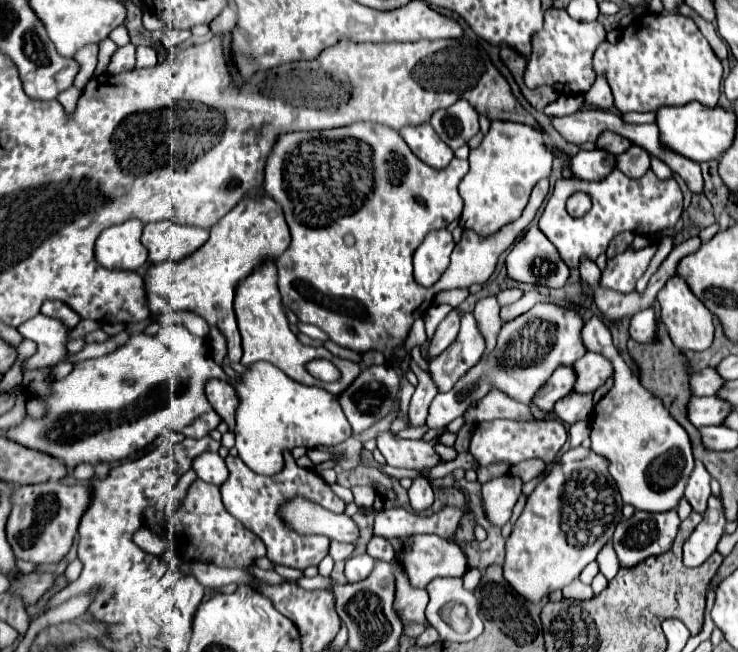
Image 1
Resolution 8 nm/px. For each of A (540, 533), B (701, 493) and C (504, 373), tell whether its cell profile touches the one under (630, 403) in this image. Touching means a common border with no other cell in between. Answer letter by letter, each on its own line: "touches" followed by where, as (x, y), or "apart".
A: touches (609, 473)
B: touches (688, 478)
C: touches (581, 335)

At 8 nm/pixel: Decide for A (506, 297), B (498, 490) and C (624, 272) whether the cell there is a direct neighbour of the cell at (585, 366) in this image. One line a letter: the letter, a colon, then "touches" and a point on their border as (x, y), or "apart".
A: apart
B: apart
C: apart

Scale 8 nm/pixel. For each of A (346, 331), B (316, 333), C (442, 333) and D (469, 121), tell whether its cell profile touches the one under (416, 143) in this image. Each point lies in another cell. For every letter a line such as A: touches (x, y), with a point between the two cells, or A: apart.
A: touches (418, 157)
B: apart
C: apart
D: touches (440, 137)

